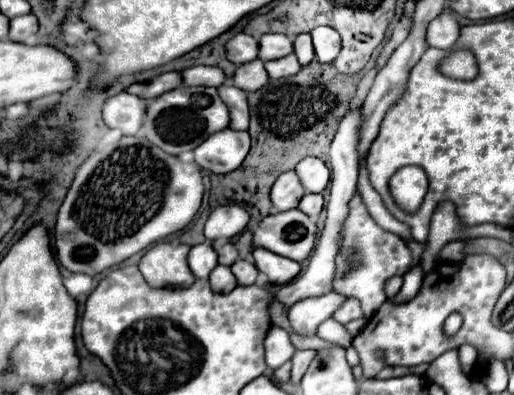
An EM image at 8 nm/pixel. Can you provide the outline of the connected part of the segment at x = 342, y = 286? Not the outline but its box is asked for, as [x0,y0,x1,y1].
[333,196,411,318]

